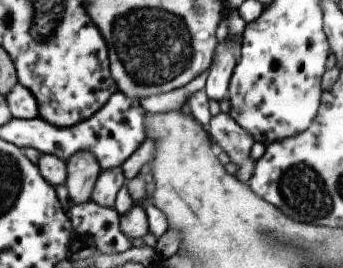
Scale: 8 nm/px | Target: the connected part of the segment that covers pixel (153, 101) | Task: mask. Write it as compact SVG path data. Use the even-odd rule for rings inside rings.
M208 69L194 77L192 81L189 81L183 87L178 87L178 89L172 89L172 91L160 93L159 95L140 97L137 99L138 104L148 113L166 113L170 110L179 109L186 101L186 97L205 86L207 75Z

